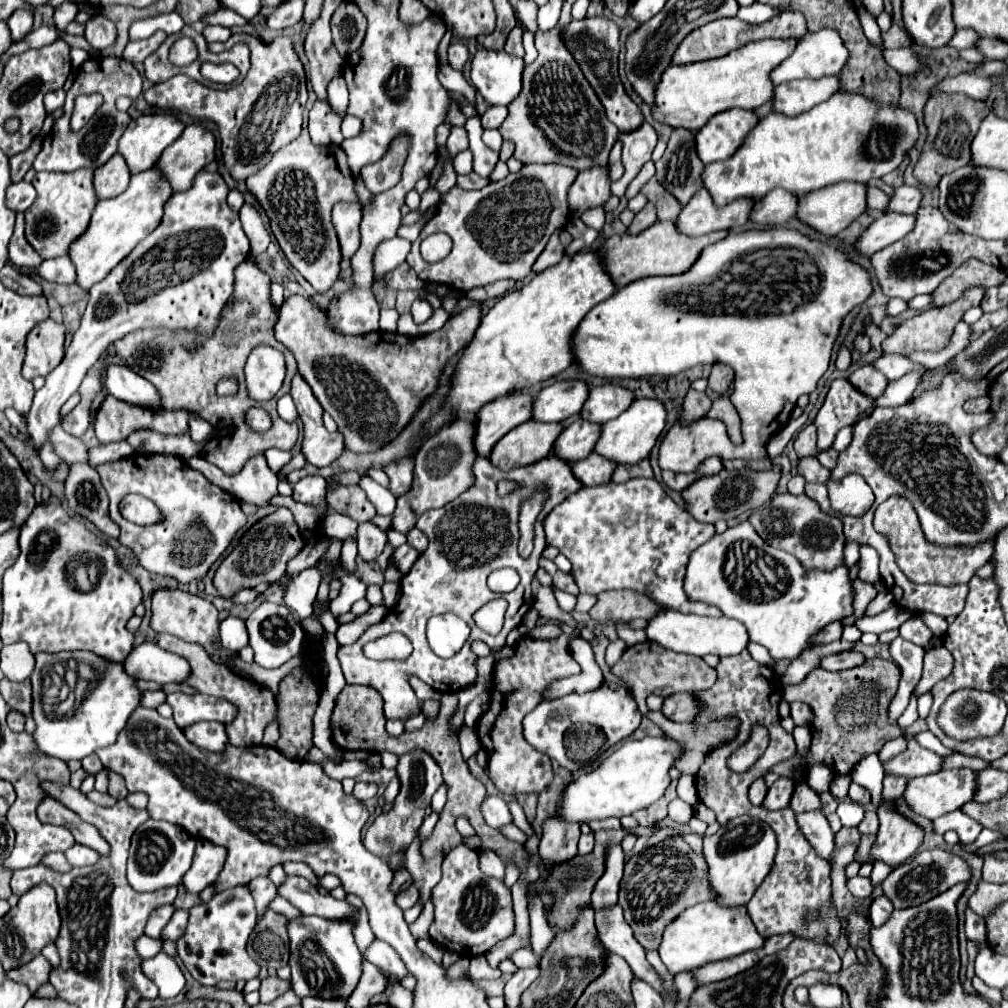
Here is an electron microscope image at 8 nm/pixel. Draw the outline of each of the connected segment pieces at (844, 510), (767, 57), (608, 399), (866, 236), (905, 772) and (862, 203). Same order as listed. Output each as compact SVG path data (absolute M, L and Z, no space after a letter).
M850 474L842 480L832 480L832 478L824 478L822 484L828 486L830 492L830 504L836 512L840 514L850 514L850 516L860 516L864 514L872 502L874 502L874 494L868 488L868 484L864 482L864 478Z
M798 38L788 40L758 40L750 42L730 54L714 60L692 62L684 66L670 66L656 88L654 118L666 126L684 126L688 130L700 130L714 114L730 108L756 110L758 106L774 100L774 84L770 72L786 60L798 44Z
M602 384L590 390L590 396L580 412L584 420L596 424L606 424L608 420L618 418L634 402L632 390L618 384Z
M888 212L870 224L870 228L856 242L856 250L872 256L880 248L890 246L896 240L904 238L908 232L912 232L914 224L916 224L916 216L912 216L912 214Z
M916 720L912 726L906 728L906 750L900 752L894 760L886 762L884 764L884 770L890 772L890 774L898 774L898 776L908 776L908 778L916 778L916 776L928 776L928 774L934 774L940 770L940 764L942 760L938 758L938 754L922 748L914 736L918 732L924 732L928 730L926 726L926 720Z
M838 182L832 186L824 186L820 190L814 190L800 198L798 220L806 222L808 226L816 228L826 236L836 236L866 210L866 190L868 186L860 182Z

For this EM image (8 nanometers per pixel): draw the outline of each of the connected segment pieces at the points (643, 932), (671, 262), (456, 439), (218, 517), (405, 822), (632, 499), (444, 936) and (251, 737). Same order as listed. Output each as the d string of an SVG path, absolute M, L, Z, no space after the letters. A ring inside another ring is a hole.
M682 836L666 838L634 854L624 866L624 918L630 922L636 940L644 950L658 950L664 928L686 908L716 898L708 884L708 864L704 854L694 852Z
M662 220L662 222L654 222L654 226L642 230L640 234L620 234L620 236L612 236L608 238L602 246L600 246L600 256L604 262L606 272L612 276L614 284L618 288L628 286L630 282L636 282L640 278L648 278L648 276L678 276L684 274L692 268L692 264L698 260L700 252L726 238L728 232L720 230L720 232L712 232L712 234L704 234L704 236L686 236L678 230L674 220Z
M476 416L456 418L450 426L440 430L434 438L430 438L420 448L420 452L416 454L412 490L408 490L408 494L402 494L398 498L392 528L400 530L400 532L408 532L412 526L416 526L416 520L426 510L446 506L458 494L462 494L464 490L474 486L474 472L472 472L472 464L476 460L474 436L476 436Z
M134 454L118 462L102 464L96 470L100 472L102 484L110 496L112 520L122 530L118 540L136 554L148 572L172 576L182 584L200 580L228 548L234 534L246 524L246 514L242 512L236 498L210 484L200 472L190 470L190 466L186 466L186 462L176 456ZM130 492L150 498L162 510L166 522L154 526L138 526L128 522L120 514L118 504Z
M414 748L410 754L402 754L398 758L396 772L400 776L402 788L400 788L400 794L394 800L394 808L388 814L380 814L372 822L372 826L368 828L368 832L364 836L366 850L372 852L378 858L386 858L388 854L396 854L396 852L410 846L410 842L414 840L416 830L420 828L420 824L424 820L424 808L430 804L432 794L444 782L440 766L436 764L436 760L428 752L424 752L420 748Z
M630 478L622 484L608 482L598 486L582 486L576 494L568 496L548 514L544 530L546 544L556 546L572 562L572 576L582 594L630 589L640 594L648 594L660 606L678 610L682 614L698 614L712 618L722 616L722 610L712 604L692 602L682 586L690 554L714 536L714 524L696 522L684 508L674 504L674 500L654 478Z
M458 844L442 862L442 880L430 892L434 922L430 936L442 948L468 954L486 954L496 942L514 934L514 912L510 890L500 880L488 878L478 868L478 852Z
M158 634L158 644L164 650L180 654L180 656L188 658L188 662L192 662L192 678L188 678L190 686L194 686L202 694L224 698L224 700L232 702L240 710L240 714L236 716L236 722L226 726L230 742L234 746L254 746L254 744L262 742L266 726L276 720L276 700L274 700L274 694L268 688L264 688L264 686L260 686L256 682L250 682L246 678L234 676L226 666L216 666L208 658L208 654L206 654L206 650L202 646L188 644L188 642L180 640L180 638L172 636L172 634Z

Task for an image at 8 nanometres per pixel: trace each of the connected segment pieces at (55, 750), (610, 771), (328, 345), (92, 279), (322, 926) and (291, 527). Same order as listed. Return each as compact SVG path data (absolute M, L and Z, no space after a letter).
M88 650L36 654L36 668L32 680L32 718L36 720L36 744L42 752L56 756L64 762L82 760L96 748L110 746L116 742L120 730L126 726L130 714L142 702L142 690L136 686L136 678L126 674L124 662L110 662Z
M646 736L642 740L628 740L614 754L610 754L596 770L570 782L562 792L560 816L570 822L588 822L600 818L622 818L636 810L644 810L660 800L670 786L670 768L682 756L682 746L674 740L660 736Z
M296 294L286 298L286 302L280 308L276 338L294 354L300 374L304 374L304 380L310 384L324 412L328 412L332 420L338 424L338 430L344 434L348 450L376 452L382 446L390 444L408 426L408 422L422 406L422 402L436 392L446 362L472 340L478 324L480 324L480 308L466 308L464 312L454 314L442 330L424 336L404 338L400 334L388 334L388 332L344 336L336 332L332 324L328 324L326 314L318 306Z
M152 166L150 170L144 170L140 174L134 174L130 178L130 186L120 196L100 200L96 204L96 210L92 214L92 222L86 230L86 234L80 236L70 246L70 258L76 266L78 280L76 284L90 290L96 282L100 282L124 256L130 254L130 250L142 242L150 232L158 228L164 214L164 204L172 196L170 182L164 178L158 166Z
M302 916L302 920L292 920L288 924L288 934L290 934L290 968L292 968L292 990L296 996L306 998L306 996L316 996L324 1000L348 1000L352 992L358 986L358 980L362 976L362 954L354 942L352 930L344 926L344 922L326 922L324 918L316 916Z
M278 508L276 512L260 518L246 530L234 550L218 566L214 574L214 586L222 598L232 598L232 594L242 588L254 588L262 582L276 582L280 576L284 576L288 560L292 560L302 548L304 540L298 532L292 512L288 508Z

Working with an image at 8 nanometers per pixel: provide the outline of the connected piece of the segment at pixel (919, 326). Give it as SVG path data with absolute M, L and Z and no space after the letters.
M968 290L968 294L964 298L958 298L956 302L952 304L946 304L946 306L940 306L940 308L930 308L910 320L904 320L890 336L886 336L886 340L882 342L884 344L884 354L912 354L912 352L938 352L942 348L946 348L950 344L950 338L954 334L954 328L956 324L962 320L964 312L972 306L978 306L980 300L984 296L984 290Z

